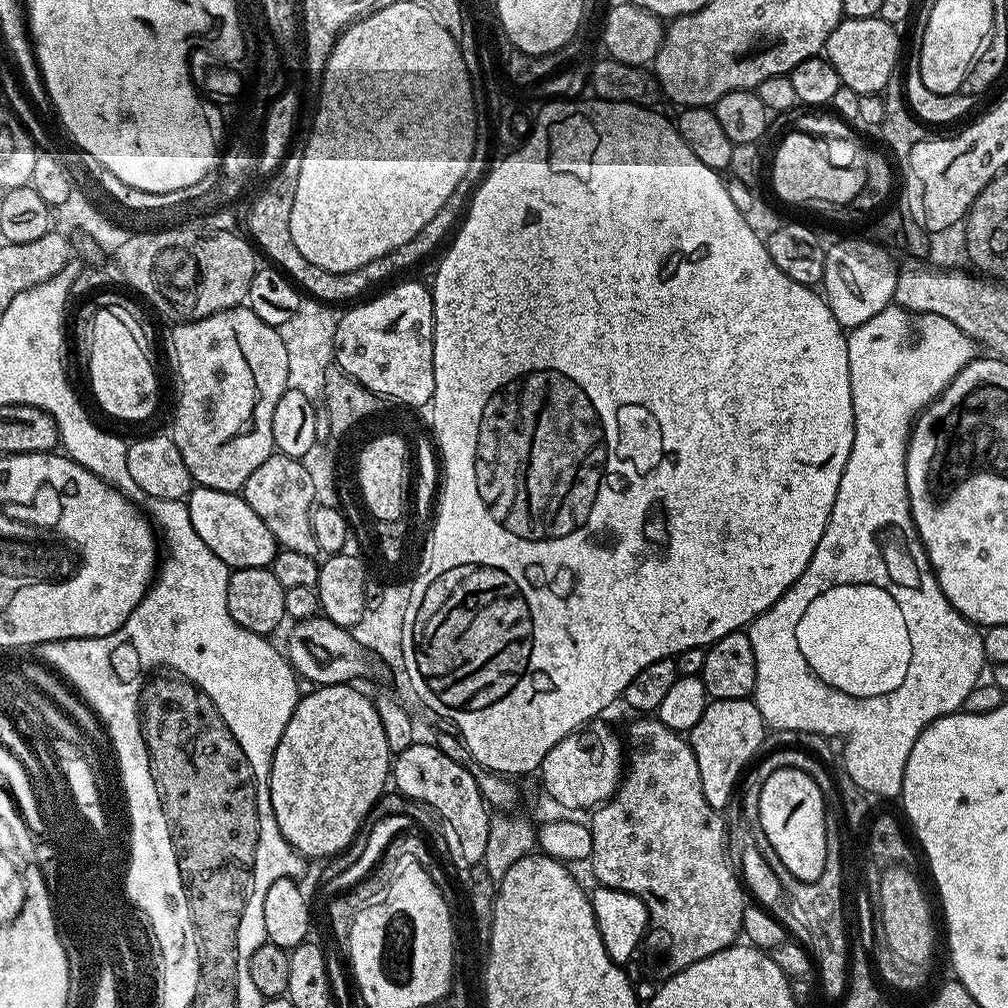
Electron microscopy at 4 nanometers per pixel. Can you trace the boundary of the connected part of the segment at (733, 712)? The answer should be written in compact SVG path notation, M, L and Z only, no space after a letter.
M751 699L712 700L706 706L702 718L692 727L690 743L698 758L698 774L702 774L702 794L706 802L717 810L732 800L732 791L737 791L746 769L757 759L756 751L764 740L766 725L762 714Z

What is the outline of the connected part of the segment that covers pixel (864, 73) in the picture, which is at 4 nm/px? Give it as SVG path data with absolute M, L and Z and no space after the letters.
M844 18L826 38L823 55L838 70L841 85L849 87L859 96L883 93L892 73L897 71L896 59L900 56L900 36L895 27L880 19Z

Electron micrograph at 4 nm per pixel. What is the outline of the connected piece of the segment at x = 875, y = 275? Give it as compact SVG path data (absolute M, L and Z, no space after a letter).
M841 238L832 250L825 253L825 272L822 295L828 301L834 318L845 330L857 328L862 322L874 318L893 303L896 285L897 261L887 256L885 249L871 239L848 240Z

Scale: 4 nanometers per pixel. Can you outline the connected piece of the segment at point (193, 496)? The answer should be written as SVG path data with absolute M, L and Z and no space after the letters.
M199 486L193 487L186 497L188 520L194 522L194 530L198 530L198 538L206 542L206 546L229 570L238 568L266 568L271 565L278 551L274 534L266 527L266 522L250 510L243 495L235 492L219 492Z

